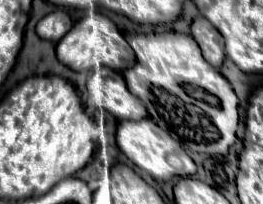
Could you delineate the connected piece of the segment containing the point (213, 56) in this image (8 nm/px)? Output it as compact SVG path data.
M197 16L191 22L191 34L197 40L197 44L199 44L201 52L203 52L203 56L205 56L205 60L211 66L219 68L223 64L223 60L225 60L225 52L223 52L223 38L219 36L217 28L211 26L211 22L207 18Z

